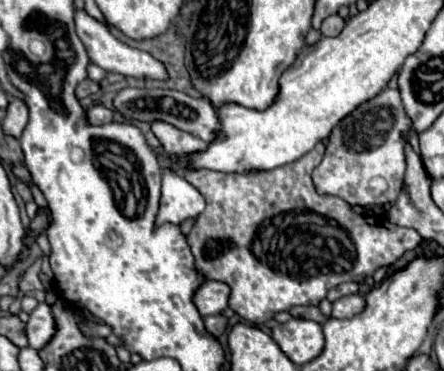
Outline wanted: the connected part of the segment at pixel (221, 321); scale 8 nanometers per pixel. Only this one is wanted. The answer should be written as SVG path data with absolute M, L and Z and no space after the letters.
M212 315L212 317L206 317L204 319L204 327L210 335L214 335L216 339L220 339L224 333L226 333L226 327L228 327L228 319L224 315Z

